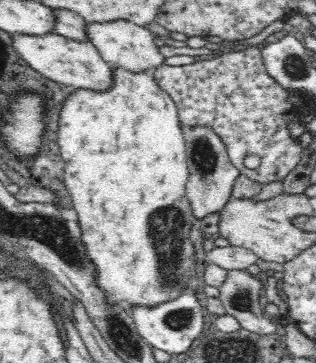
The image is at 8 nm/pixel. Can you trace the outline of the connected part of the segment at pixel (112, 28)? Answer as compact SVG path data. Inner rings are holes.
M115 20L112 22L86 22L86 34L102 58L111 68L125 68L133 73L140 71L153 72L163 65L165 58L159 52L159 47L153 42L154 34L147 27L127 20Z

